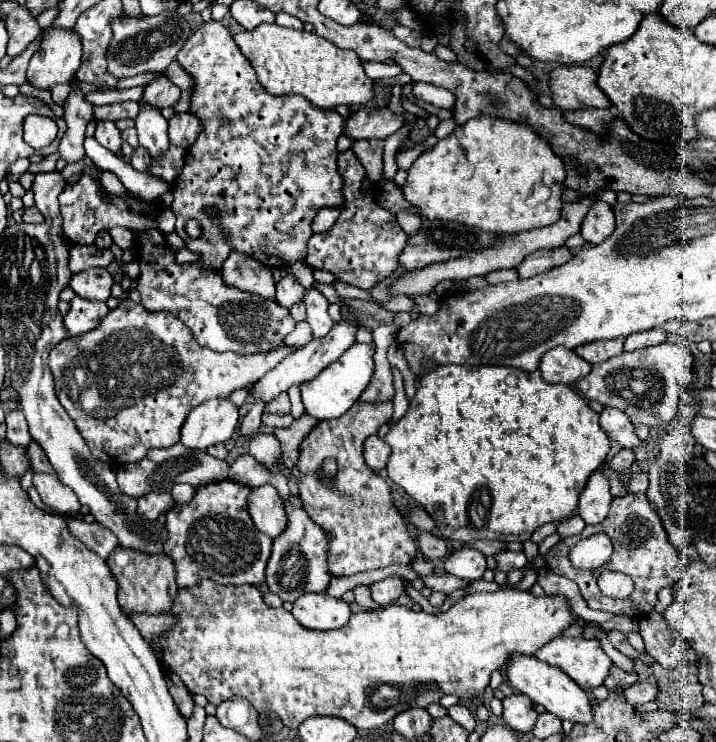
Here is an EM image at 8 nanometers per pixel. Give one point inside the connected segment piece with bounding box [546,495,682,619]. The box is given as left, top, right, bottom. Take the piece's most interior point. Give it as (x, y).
(641, 548)

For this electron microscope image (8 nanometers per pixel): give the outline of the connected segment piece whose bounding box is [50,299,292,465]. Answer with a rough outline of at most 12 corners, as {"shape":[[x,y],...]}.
{"shape":[[126,299],[50,351],[58,399],[92,455],[178,443],[204,399],[288,355],[200,347]]}

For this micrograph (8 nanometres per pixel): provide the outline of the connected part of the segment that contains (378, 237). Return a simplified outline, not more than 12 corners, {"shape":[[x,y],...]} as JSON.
{"shape":[[338,155],[346,205],[312,235],[306,265],[368,291],[398,269],[408,235]]}

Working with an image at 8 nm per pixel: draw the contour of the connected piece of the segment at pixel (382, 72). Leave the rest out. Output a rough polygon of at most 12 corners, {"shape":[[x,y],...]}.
{"shape":[[364,63],[372,79],[396,77],[402,73],[394,63]]}

